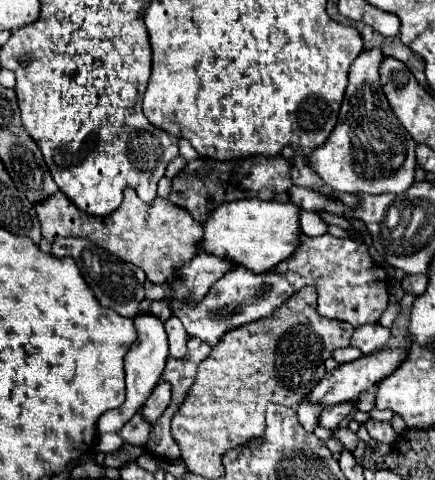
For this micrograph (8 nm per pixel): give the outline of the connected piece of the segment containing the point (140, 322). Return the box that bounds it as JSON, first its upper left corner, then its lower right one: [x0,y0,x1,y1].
[99,314,169,434]

